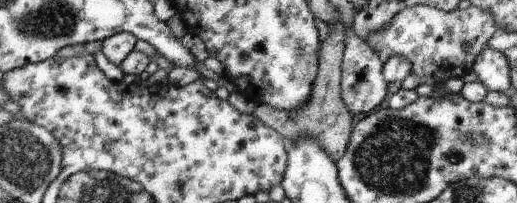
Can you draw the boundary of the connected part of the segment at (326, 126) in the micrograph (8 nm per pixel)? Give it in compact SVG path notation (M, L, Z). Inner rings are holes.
M340 22L329 27L332 34L321 44L319 72L306 104L302 104L302 108L298 108L298 111L280 110L280 108L272 108L270 104L260 104L255 106L252 115L265 126L276 130L287 143L294 142L298 136L314 136L318 144L322 144L326 154L336 163L336 160L340 160L348 148L350 134L352 134L353 115L347 110L341 96L341 63L345 50L346 32L344 32L344 25Z

